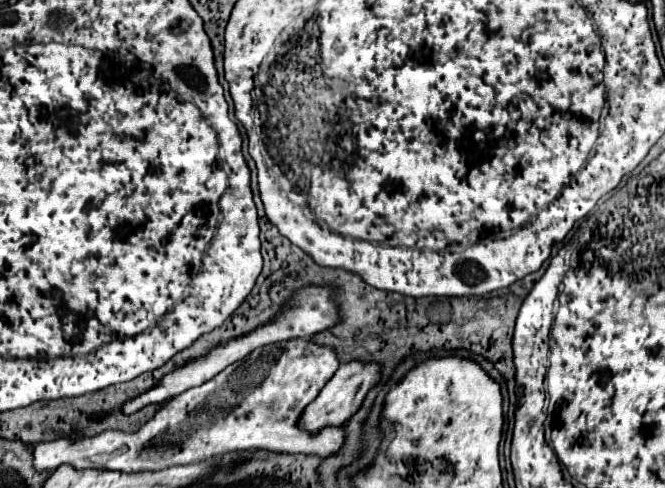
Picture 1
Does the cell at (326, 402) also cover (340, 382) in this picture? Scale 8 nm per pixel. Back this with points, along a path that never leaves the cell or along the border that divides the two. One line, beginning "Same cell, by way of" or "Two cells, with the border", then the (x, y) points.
Same cell, by way of (330, 392)

